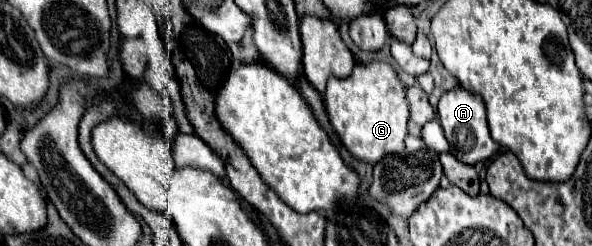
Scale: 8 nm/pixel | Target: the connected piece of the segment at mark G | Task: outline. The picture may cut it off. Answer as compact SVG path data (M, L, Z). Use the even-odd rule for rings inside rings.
M373 59L369 63L355 63L349 77L329 77L323 101L333 129L357 159L373 165L377 159L383 159L383 155L403 151L409 103L405 85L387 61Z

